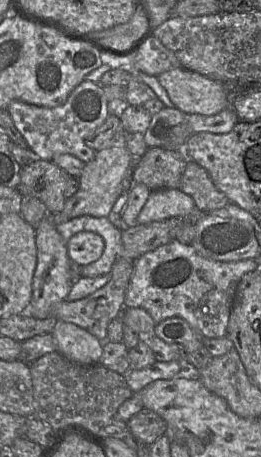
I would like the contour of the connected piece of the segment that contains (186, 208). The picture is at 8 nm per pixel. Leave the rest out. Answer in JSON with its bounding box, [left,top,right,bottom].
[137,189,197,224]

